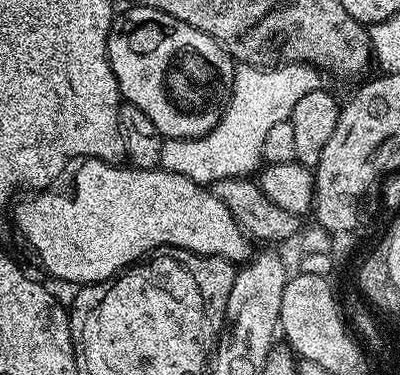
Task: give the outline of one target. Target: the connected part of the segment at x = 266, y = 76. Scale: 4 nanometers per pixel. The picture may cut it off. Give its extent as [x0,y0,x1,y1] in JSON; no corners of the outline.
[161,63,324,187]

